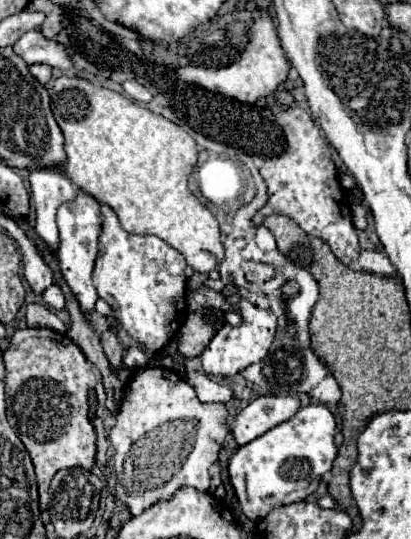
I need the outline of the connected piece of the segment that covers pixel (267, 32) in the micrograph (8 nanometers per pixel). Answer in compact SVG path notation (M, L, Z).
M269 17L255 19L255 23L249 29L249 37L251 37L251 41L249 41L247 49L241 53L241 57L233 65L229 65L225 69L205 69L205 67L187 65L187 67L177 69L177 73L175 73L177 81L191 83L205 91L213 91L213 93L219 93L219 95L225 95L250 105L254 105L255 101L261 97L275 93L275 89L287 79L289 65L287 65L285 53L279 45L279 37L277 37L277 31L275 31L271 19Z

